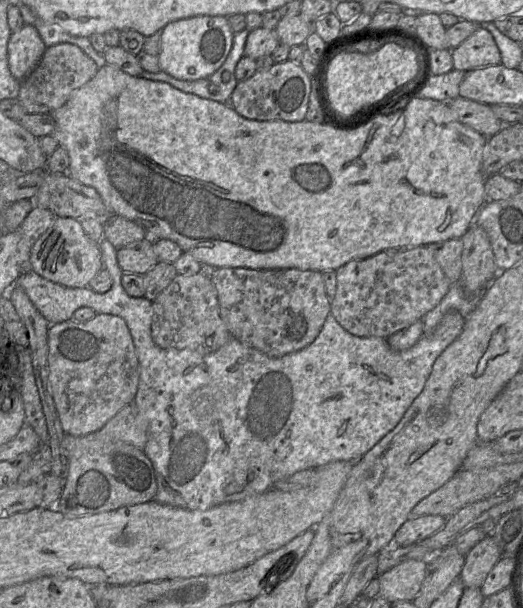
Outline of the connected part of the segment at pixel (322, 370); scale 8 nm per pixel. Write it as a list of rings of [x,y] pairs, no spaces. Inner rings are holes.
[[[104,238],[101,239],[98,245],[101,251],[102,269],[106,269],[112,278],[112,286],[105,293],[97,293],[88,286],[82,288],[66,287],[45,279],[34,270],[23,271],[16,280],[16,285],[25,291],[33,305],[49,324],[71,320],[74,312],[81,307],[90,307],[96,314],[111,314],[124,319],[131,333],[139,362],[139,384],[133,405],[137,413],[145,419],[147,443],[143,451],[153,465],[157,480],[157,492],[153,500],[173,507],[188,510],[206,510],[224,503],[240,501],[249,496],[263,493],[271,489],[275,482],[298,471],[317,468],[332,461],[357,461],[398,424],[411,403],[421,393],[430,375],[434,361],[461,334],[464,326],[465,318],[456,310],[450,310],[443,316],[430,335],[424,336],[423,334],[407,350],[394,351],[389,347],[385,338],[359,337],[350,334],[329,313],[320,333],[311,344],[299,351],[281,357],[269,357],[255,348],[246,346],[235,338],[231,338],[226,344],[211,353],[197,352],[191,349],[163,349],[155,344],[151,336],[152,302],[144,296],[132,297],[126,293],[121,282],[124,272],[117,262],[117,249]]]

